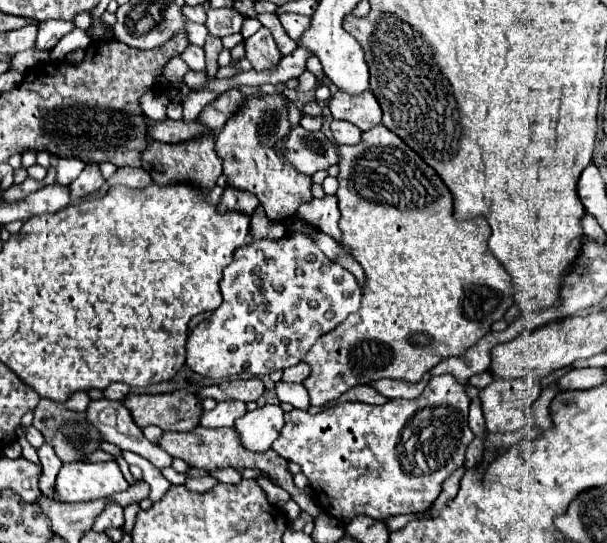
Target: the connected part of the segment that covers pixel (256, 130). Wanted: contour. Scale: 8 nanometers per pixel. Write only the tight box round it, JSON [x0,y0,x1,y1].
[216,96,312,222]

